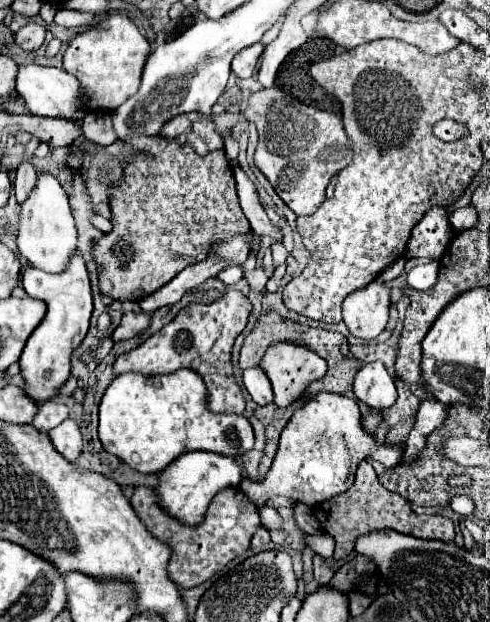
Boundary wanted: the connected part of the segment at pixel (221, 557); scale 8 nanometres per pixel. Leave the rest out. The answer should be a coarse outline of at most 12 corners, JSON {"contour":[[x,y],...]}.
{"contour":[[153,488],[131,504],[171,546],[169,578],[207,582],[247,552],[261,526],[239,488],[223,488],[205,520],[183,526],[159,510]]}

